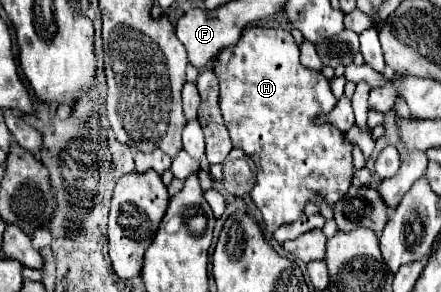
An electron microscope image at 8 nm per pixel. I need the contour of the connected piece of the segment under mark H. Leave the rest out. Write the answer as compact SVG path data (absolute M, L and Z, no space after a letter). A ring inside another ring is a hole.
M254 26L246 28L234 46L222 48L214 58L212 68L220 84L220 108L232 144L242 148L256 164L256 186L250 196L262 212L268 232L294 222L302 214L304 204L310 202L316 192L322 194L330 206L334 206L334 202L338 202L338 198L342 198L342 194L350 188L354 172L352 144L346 144L342 132L334 126L316 122L320 114L328 114L338 102L330 90L330 82L322 72L304 68L298 56L298 44L288 30Z

